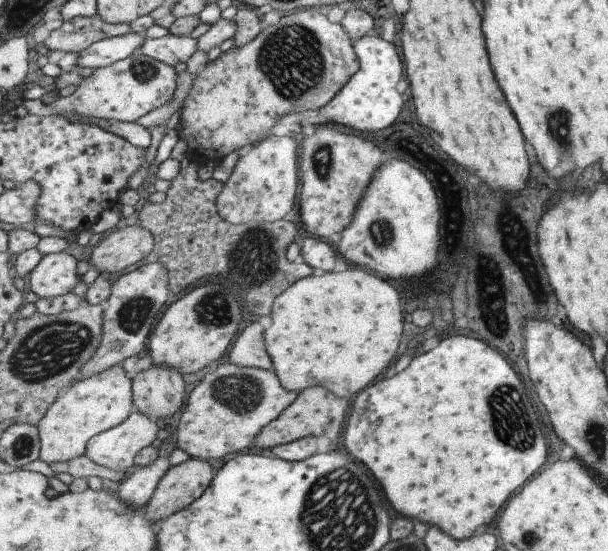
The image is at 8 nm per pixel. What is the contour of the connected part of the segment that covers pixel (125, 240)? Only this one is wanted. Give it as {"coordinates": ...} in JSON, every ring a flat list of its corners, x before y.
{"coordinates":[[137,225,118,229,99,241,88,261,101,274,124,274,154,251,155,238,150,230]]}

